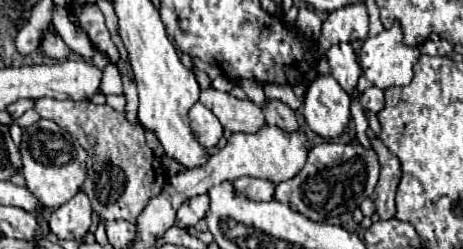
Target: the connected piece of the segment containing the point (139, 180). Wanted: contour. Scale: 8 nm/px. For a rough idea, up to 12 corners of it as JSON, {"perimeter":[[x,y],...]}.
{"perimeter":[[36,99],[86,150],[100,220],[136,222],[166,184],[144,126],[108,104]]}

